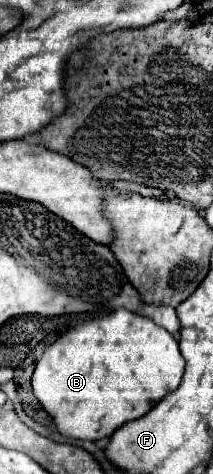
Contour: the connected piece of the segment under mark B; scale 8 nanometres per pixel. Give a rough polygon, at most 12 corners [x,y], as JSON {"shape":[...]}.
{"shape":[[119,309],[51,343],[33,393],[97,441],[177,389],[167,329]]}

